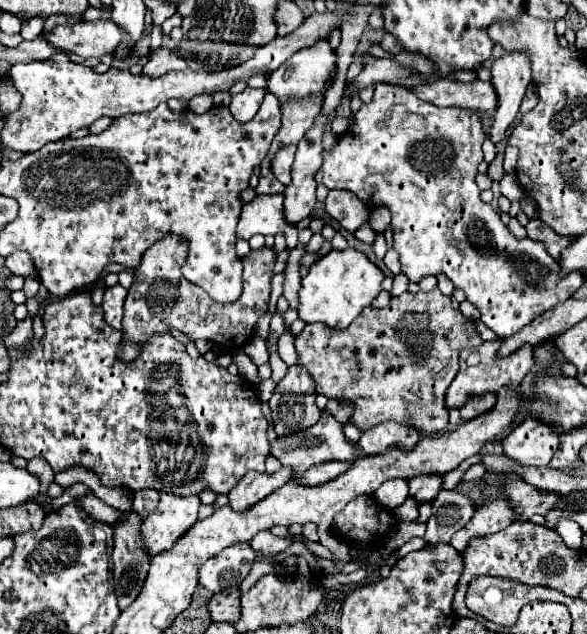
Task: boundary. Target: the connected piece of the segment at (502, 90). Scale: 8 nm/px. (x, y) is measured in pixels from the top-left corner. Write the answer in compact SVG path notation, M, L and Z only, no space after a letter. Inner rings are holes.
M506 51L504 57L496 59L492 65L492 85L498 93L498 111L494 115L494 125L490 135L494 143L504 139L504 131L516 119L520 101L532 81L530 55L528 51Z

